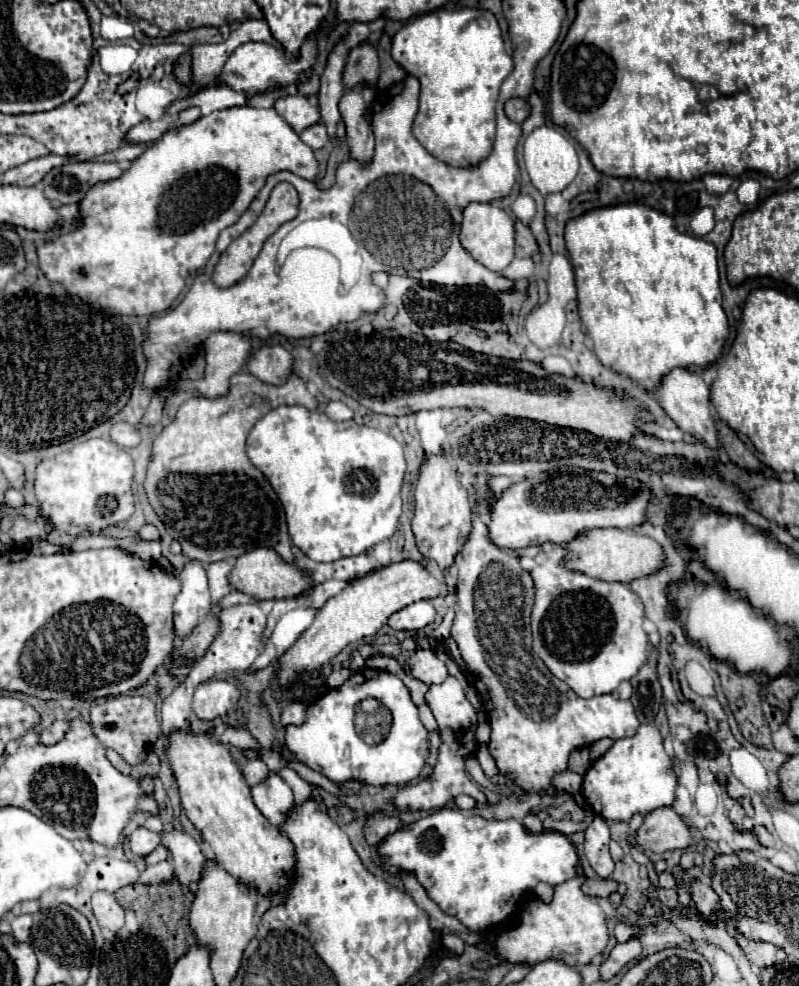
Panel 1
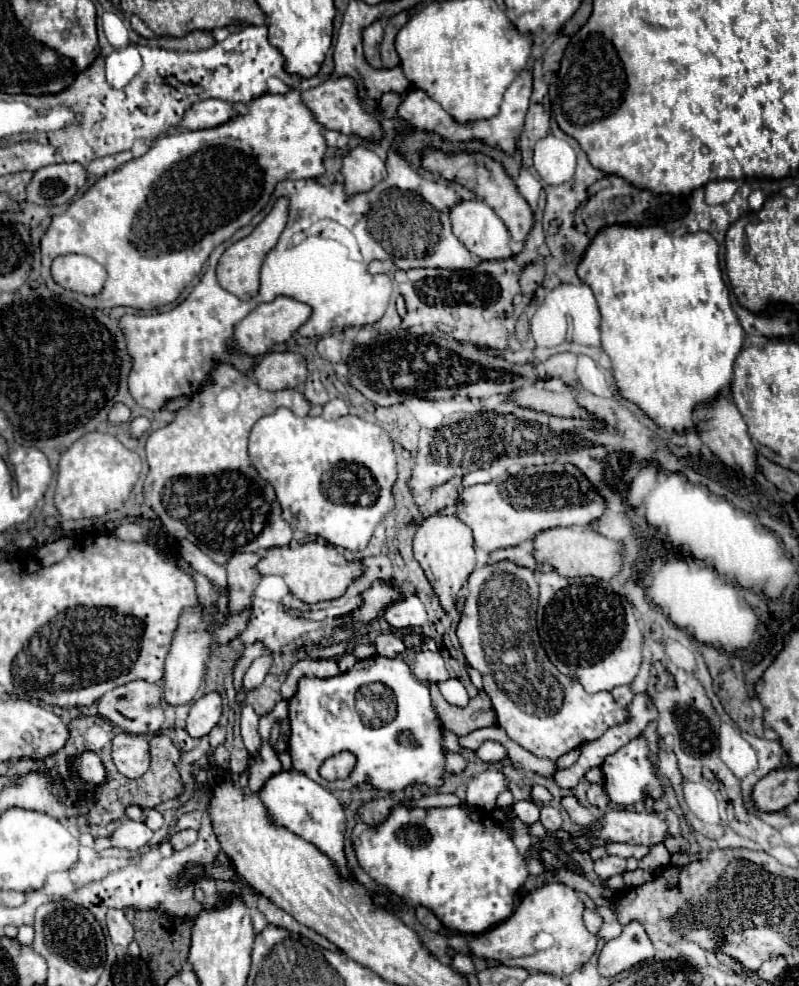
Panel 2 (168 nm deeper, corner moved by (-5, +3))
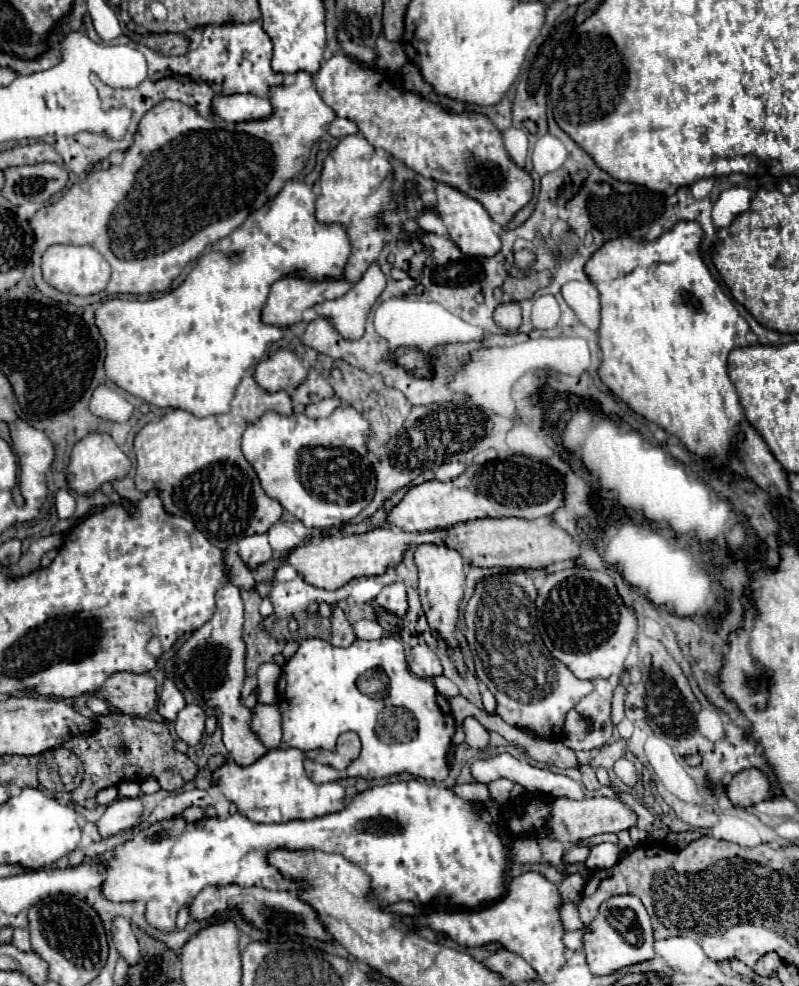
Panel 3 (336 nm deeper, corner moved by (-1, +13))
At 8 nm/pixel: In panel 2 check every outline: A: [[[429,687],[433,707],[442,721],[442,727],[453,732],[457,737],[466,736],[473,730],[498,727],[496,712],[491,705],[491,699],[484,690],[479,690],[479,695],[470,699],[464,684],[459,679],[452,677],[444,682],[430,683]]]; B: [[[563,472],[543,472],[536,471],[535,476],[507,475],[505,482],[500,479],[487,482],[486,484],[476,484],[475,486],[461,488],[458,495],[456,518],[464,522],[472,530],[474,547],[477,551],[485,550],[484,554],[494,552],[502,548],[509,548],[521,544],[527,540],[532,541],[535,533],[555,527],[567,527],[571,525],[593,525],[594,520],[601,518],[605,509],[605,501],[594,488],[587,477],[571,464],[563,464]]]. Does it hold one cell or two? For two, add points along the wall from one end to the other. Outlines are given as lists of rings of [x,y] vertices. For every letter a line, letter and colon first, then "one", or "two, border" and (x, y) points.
A: two, border (438, 683), (438, 690), (452, 705), (463, 706), (470, 699)
B: one

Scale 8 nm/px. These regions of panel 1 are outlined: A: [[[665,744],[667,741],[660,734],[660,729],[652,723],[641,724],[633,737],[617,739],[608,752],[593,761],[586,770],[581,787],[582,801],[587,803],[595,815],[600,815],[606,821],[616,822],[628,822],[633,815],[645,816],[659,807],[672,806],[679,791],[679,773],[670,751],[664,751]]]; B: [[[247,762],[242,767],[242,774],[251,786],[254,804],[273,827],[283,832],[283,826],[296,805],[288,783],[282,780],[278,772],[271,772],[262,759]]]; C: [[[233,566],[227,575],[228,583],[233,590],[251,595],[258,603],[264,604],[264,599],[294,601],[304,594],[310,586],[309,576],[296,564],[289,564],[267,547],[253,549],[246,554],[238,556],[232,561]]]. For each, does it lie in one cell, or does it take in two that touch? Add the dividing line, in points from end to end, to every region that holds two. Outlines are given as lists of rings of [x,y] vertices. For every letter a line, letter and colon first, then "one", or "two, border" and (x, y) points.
A: one
B: two, border (271, 772), (264, 781), (251, 786)
C: one

